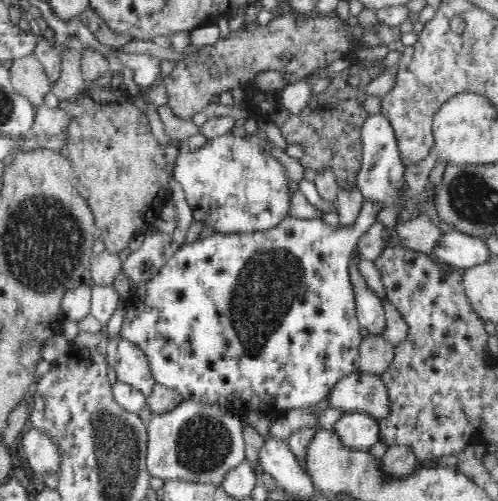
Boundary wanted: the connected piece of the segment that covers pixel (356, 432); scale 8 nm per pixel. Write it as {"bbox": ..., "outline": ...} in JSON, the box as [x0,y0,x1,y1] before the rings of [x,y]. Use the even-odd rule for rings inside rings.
{"bbox":[330,412,377,452],"outline":[[[344,412],[330,430],[346,450],[368,452],[377,442],[376,420],[364,412]]]}

